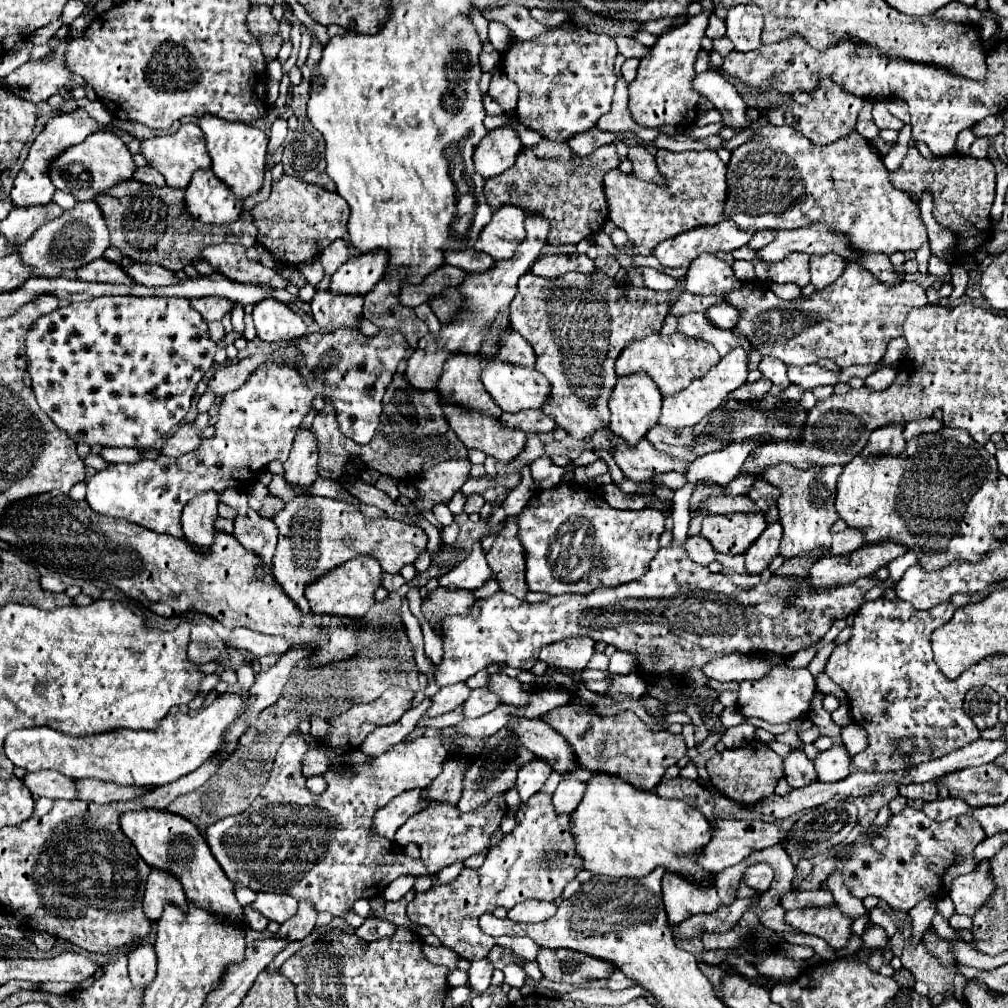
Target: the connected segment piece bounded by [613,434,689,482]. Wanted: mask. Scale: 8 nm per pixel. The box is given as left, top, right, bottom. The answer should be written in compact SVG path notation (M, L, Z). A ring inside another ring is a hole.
M613 434L613 440L617 442L613 458L617 466L623 470L627 480L647 482L653 476L665 474L665 472L685 474L689 468L689 462L669 456L667 452L655 450L645 438L637 446L629 446L625 440L619 440L619 436L615 434Z

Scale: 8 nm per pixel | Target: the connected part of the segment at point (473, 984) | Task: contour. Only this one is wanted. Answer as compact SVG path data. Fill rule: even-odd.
M481 958L481 960L473 960L473 962L469 962L471 966L469 966L469 980L467 980L467 986L473 990L473 992L477 992L477 994L481 994L481 992L485 992L489 986L491 986L491 976L493 976L493 966L491 966L491 962L487 960L487 958Z

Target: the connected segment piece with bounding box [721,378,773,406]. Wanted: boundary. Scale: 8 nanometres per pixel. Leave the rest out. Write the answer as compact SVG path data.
M761 378L761 380L753 382L753 384L745 382L735 392L731 392L721 406L725 406L729 400L737 400L737 402L759 402L759 400L763 400L769 394L771 386L773 386L773 382L767 380L767 378Z

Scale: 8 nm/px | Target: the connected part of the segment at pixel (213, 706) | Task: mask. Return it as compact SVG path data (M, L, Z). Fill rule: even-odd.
M223 694L217 696L209 706L189 714L169 714L163 718L163 726L156 730L113 730L105 734L93 734L85 738L73 738L53 728L25 728L13 730L5 738L7 758L27 772L57 770L65 776L83 780L99 778L115 784L135 786L163 786L179 780L207 762L219 744L223 742L223 730L235 722L243 712L243 696Z

